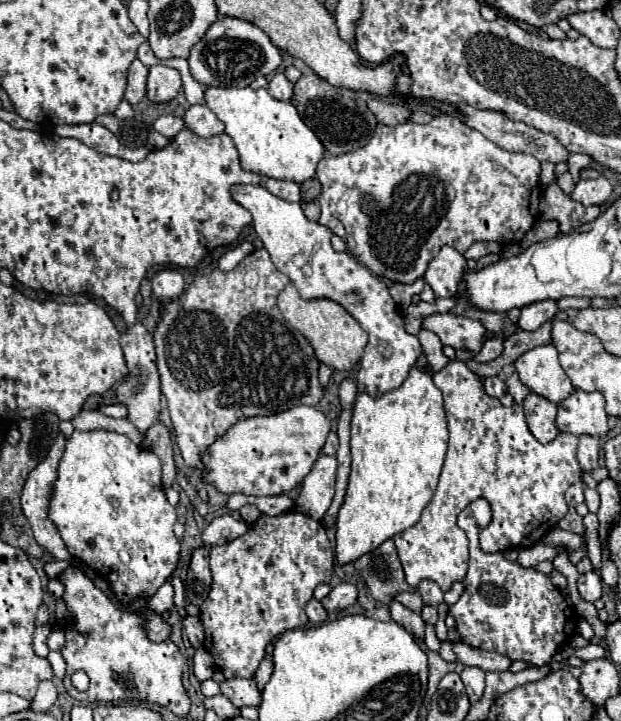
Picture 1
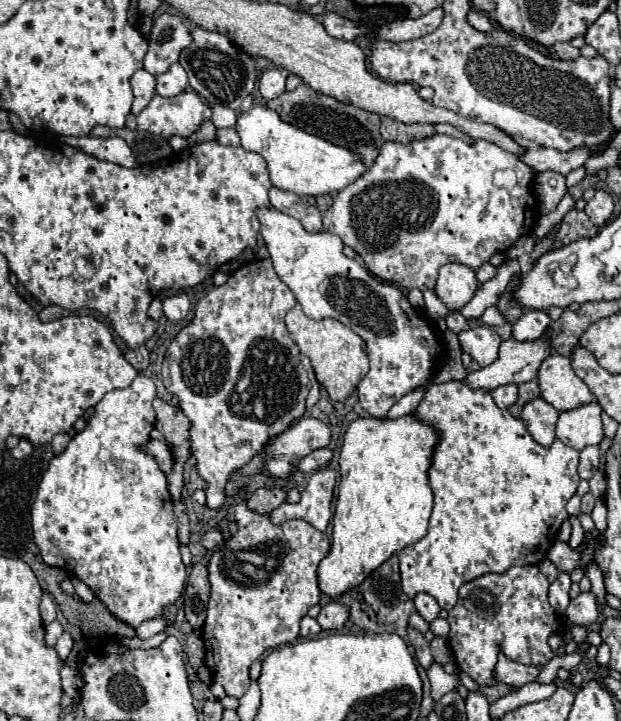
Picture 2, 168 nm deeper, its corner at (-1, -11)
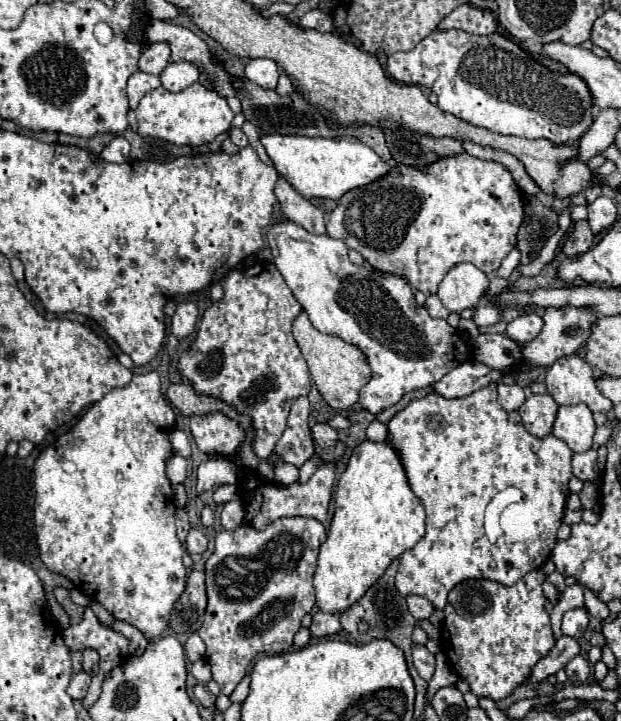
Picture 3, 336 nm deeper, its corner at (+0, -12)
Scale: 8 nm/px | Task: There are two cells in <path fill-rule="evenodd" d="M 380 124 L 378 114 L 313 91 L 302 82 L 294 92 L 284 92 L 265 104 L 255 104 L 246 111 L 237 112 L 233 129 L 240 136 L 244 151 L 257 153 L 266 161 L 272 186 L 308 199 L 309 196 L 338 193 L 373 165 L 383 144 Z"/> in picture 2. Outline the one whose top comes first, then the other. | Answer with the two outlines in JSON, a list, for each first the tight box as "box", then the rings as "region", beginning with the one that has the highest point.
[{"box":[265,82,383,168],"region":[[[304,82],[294,89],[294,92],[284,92],[280,97],[267,101],[265,105],[273,111],[277,111],[284,122],[291,123],[311,135],[316,135],[316,137],[321,137],[330,143],[360,154],[366,168],[373,165],[382,148],[383,140],[379,131],[381,116],[365,111],[356,105],[342,103],[330,95],[313,91],[312,87],[305,85]]]},{"box":[233,104,367,198],"region":[[[265,104],[237,112],[233,129],[240,136],[244,151],[257,153],[266,161],[272,186],[303,198],[336,194],[367,171],[360,154],[284,122],[277,111]]]}]

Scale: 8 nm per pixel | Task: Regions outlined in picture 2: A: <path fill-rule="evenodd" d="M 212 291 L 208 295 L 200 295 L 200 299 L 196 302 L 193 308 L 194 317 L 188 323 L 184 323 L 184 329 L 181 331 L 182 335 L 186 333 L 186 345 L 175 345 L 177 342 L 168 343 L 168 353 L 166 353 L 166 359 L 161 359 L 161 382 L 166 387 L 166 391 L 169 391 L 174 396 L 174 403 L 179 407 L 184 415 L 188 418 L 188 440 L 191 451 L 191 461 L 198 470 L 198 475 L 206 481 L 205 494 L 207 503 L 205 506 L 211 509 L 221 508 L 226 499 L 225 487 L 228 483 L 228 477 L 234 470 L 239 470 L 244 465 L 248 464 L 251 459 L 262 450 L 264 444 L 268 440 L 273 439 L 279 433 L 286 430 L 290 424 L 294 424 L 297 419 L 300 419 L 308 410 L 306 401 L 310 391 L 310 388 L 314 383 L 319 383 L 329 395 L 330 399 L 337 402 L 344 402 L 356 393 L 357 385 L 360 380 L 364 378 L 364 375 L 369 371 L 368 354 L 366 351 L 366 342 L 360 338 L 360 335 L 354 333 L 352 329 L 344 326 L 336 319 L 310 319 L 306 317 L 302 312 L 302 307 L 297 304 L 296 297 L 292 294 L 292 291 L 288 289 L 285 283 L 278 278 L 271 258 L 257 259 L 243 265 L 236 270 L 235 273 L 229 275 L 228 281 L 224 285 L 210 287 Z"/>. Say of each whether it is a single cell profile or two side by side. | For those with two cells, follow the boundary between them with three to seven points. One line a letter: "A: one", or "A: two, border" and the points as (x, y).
A: two, border (297, 304), (284, 316), (284, 324), (293, 342), (309, 359), (317, 381)

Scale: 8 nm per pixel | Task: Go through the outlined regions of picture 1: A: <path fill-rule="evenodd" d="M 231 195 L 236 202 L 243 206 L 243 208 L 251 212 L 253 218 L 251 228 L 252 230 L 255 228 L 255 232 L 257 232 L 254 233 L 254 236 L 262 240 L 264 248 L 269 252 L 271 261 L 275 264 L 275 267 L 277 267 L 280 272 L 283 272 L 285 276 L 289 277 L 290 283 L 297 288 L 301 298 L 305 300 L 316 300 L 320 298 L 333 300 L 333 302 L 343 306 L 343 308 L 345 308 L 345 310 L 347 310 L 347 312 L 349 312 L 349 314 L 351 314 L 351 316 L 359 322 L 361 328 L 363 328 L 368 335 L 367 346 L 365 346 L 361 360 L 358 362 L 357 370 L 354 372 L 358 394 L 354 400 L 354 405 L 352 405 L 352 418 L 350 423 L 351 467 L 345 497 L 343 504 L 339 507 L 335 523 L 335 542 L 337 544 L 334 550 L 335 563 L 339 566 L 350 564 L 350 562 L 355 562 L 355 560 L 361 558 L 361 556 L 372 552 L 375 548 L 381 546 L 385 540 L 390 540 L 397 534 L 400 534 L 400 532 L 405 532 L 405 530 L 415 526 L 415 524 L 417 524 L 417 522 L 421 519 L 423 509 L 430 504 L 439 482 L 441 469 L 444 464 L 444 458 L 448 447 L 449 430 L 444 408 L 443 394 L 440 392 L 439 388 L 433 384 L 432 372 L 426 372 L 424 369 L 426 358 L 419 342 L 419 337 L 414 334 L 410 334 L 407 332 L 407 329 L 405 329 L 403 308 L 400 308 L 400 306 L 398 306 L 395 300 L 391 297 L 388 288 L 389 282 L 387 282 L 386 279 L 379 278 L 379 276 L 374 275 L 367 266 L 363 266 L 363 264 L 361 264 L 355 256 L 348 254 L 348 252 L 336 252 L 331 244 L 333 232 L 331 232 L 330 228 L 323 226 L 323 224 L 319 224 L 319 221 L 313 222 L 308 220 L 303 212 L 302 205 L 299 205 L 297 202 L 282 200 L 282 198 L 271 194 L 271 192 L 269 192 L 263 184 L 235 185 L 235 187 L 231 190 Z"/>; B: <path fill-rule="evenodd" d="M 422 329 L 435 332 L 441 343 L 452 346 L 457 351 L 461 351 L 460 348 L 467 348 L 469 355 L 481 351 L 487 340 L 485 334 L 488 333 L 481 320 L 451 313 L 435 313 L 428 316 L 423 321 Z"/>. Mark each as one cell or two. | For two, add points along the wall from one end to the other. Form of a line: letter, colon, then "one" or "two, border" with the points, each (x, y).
A: two, border (423, 355), (417, 360), (398, 387), (376, 397), (371, 396), (365, 391), (358, 393)
B: one

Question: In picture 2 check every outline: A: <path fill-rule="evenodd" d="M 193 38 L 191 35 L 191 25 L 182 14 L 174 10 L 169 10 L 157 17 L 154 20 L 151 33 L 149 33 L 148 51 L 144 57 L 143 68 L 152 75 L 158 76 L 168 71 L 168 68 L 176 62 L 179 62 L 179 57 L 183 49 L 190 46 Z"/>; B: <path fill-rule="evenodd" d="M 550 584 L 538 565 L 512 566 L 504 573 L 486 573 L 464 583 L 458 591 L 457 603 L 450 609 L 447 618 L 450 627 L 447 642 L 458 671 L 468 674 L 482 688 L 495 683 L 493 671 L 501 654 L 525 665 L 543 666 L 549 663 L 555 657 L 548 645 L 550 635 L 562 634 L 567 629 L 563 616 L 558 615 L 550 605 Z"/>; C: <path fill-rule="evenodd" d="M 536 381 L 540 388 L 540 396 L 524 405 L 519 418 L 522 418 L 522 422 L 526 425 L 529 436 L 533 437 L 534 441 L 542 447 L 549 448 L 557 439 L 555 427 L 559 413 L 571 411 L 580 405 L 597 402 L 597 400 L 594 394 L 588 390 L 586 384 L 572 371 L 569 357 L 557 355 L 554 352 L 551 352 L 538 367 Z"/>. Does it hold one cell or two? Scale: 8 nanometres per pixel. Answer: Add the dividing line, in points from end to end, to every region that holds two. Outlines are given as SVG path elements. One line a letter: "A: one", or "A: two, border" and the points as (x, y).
A: one
B: one
C: two, border (540, 396), (550, 404), (559, 412)

